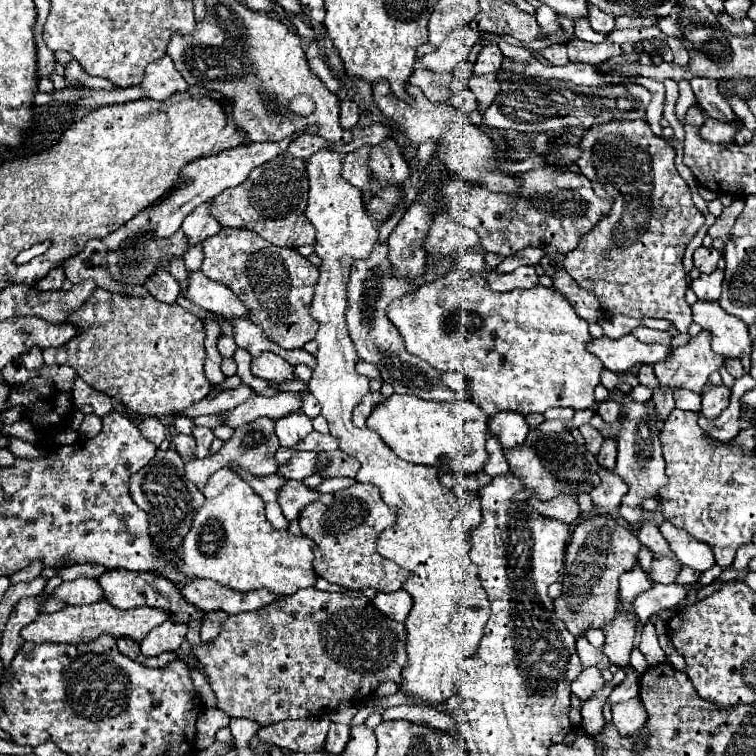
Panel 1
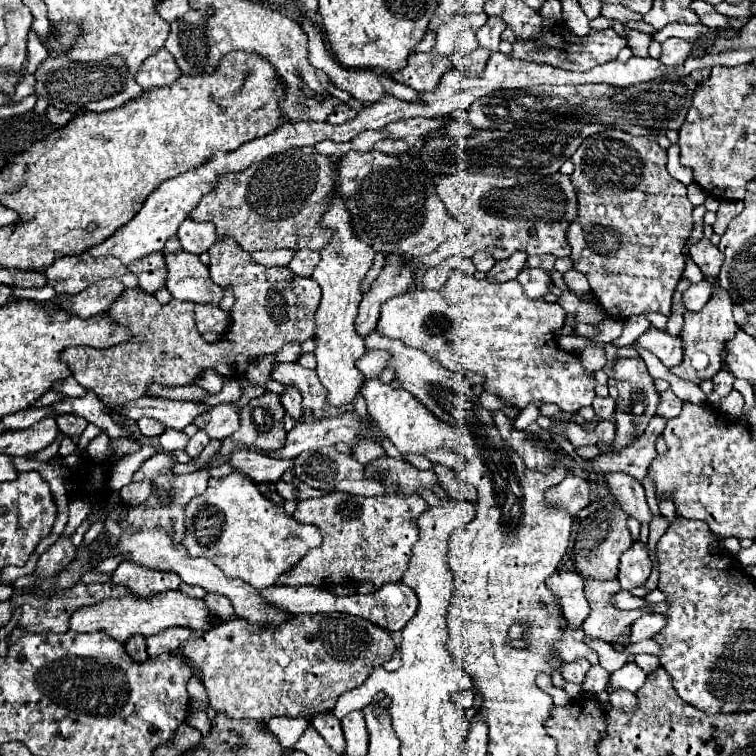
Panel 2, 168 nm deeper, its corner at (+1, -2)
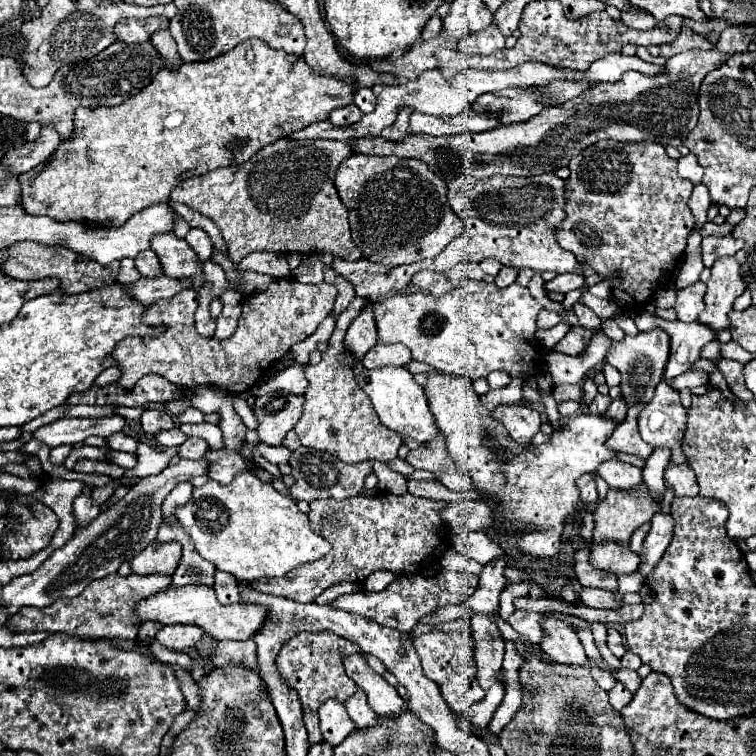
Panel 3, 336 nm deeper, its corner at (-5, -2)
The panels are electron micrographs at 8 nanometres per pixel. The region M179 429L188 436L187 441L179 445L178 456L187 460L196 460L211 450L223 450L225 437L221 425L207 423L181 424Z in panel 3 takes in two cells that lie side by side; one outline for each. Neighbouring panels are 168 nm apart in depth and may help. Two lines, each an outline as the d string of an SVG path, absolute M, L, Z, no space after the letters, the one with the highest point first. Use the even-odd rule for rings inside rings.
M202 421L201 423L186 423L181 424L179 429L183 434L186 434L188 438L198 437L204 439L211 450L223 450L225 437L222 433L221 425L207 423Z
M190 437L179 445L178 456L187 460L196 460L209 451L209 446L204 439L198 437Z

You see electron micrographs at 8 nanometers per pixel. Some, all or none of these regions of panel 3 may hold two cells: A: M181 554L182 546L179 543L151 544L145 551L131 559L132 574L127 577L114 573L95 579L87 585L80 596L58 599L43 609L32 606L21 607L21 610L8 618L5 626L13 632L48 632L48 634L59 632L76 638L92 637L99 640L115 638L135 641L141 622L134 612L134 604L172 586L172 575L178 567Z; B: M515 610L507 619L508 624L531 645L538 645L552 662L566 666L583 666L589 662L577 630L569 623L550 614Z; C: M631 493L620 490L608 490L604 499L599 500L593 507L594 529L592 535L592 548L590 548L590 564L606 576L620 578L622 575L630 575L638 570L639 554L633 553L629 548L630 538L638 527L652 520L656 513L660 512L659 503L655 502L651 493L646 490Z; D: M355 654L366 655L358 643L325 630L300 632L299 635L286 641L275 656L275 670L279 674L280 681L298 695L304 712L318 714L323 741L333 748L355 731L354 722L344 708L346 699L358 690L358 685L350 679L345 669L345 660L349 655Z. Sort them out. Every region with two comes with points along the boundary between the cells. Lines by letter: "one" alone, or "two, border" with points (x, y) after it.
A: two, border (132, 574), (158, 573), (171, 578)
B: two, border (546, 615), (540, 622), (546, 632), (546, 636), (539, 645)
C: two, border (592, 546), (608, 541), (628, 546)
D: two, border (343, 704), (336, 699), (330, 698), (316, 711), (317, 713)

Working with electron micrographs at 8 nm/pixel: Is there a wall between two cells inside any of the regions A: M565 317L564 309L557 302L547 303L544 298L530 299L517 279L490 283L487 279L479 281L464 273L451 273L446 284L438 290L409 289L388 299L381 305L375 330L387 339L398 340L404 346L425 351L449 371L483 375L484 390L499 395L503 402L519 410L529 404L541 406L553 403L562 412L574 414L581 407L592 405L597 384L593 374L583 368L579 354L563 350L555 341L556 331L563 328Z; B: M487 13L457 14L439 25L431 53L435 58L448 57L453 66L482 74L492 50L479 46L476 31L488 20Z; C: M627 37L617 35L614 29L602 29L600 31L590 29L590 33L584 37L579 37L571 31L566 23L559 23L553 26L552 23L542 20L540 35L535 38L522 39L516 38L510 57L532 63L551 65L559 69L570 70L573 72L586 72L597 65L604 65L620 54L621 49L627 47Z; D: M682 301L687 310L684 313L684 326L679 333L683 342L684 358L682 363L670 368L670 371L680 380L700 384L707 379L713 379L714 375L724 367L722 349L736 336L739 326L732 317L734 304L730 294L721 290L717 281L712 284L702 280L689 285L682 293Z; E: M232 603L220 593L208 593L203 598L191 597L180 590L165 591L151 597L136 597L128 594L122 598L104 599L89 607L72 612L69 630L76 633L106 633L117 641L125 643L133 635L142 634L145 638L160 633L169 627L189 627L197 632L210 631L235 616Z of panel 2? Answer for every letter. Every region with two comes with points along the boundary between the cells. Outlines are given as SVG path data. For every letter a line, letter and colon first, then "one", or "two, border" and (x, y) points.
A: one
B: two, border (478, 45), (470, 52), (454, 51), (448, 57)
C: one
D: two, border (713, 284), (710, 298), (698, 310), (687, 311)
E: two, border (203, 597), (207, 608), (223, 621)

